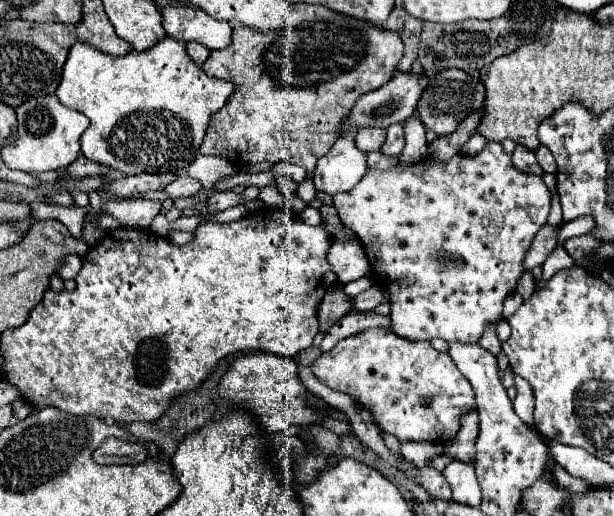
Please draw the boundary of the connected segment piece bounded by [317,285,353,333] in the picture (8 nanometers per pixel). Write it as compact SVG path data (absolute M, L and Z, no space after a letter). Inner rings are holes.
M335 285L331 291L327 291L317 309L317 319L319 319L321 331L325 333L337 319L347 315L353 309L351 303L353 303L353 299L343 291L341 285Z

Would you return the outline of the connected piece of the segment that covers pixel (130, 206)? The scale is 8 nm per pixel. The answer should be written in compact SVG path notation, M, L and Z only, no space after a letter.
M91 193L91 205L83 211L99 211L105 209L107 215L117 217L125 227L131 229L149 229L151 219L161 211L161 201L147 199L125 199L125 201L109 201L101 203L99 193Z

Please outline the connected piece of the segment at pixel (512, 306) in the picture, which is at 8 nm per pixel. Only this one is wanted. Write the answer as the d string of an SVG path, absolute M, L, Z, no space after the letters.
M511 293L507 299L505 299L505 303L503 303L503 319L509 319L515 311L517 311L517 307L523 303L523 299L521 299L521 295L519 293Z

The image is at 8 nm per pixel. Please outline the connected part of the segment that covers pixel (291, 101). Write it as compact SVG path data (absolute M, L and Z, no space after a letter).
M299 5L299 29L285 27L283 31L271 31L267 35L253 33L247 27L237 27L233 31L233 43L221 51L211 51L203 71L209 77L225 79L235 85L233 95L227 99L205 129L205 139L199 147L201 155L221 155L231 163L295 163L311 173L319 157L323 157L335 139L339 137L339 127L349 115L355 101L387 83L403 55L403 41L393 31L383 31L381 27L371 27L369 23L359 23L347 15L339 15L323 5Z

